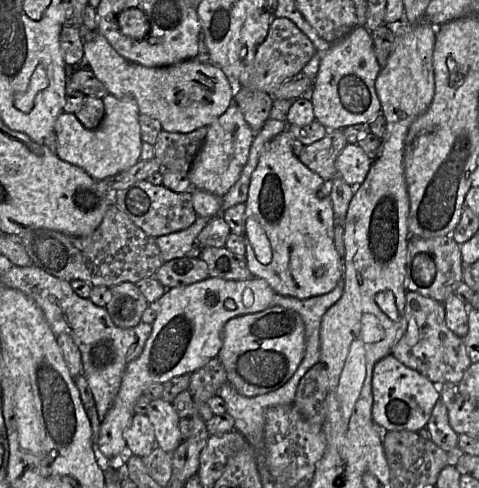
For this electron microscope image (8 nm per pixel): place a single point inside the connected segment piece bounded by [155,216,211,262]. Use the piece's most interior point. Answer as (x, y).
(174, 245)

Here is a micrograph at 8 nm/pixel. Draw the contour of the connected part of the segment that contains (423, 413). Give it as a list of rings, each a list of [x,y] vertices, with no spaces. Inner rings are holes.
[[[391,354],[376,362],[372,374],[372,418],[385,431],[417,432],[426,427],[434,405],[440,400],[439,384],[405,366]]]

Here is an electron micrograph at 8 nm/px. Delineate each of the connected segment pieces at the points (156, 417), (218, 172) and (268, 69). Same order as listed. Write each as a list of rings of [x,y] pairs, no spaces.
[[[160,398],[150,402],[146,416],[154,427],[156,446],[171,454],[182,441],[177,412]]]
[[[233,102],[221,116],[208,126],[205,140],[188,171],[192,188],[220,197],[227,194],[240,178],[248,161],[254,137],[255,132],[244,119],[239,107]]]
[[[274,17],[265,40],[258,46],[251,66],[239,78],[243,88],[255,89],[268,93],[277,89],[285,81],[298,73],[317,53],[311,40],[287,18]]]

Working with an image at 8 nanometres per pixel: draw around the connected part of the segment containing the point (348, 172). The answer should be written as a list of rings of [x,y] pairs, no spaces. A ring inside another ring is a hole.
[[[356,143],[347,144],[338,155],[335,166],[342,179],[352,185],[361,185],[366,179],[373,159]]]

